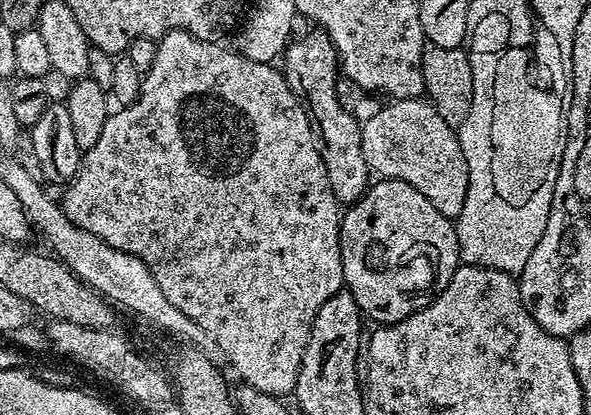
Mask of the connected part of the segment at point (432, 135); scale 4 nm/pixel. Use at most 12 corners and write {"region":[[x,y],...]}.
{"region":[[422,97],[361,126],[371,174],[416,187],[457,219],[468,163]]}

